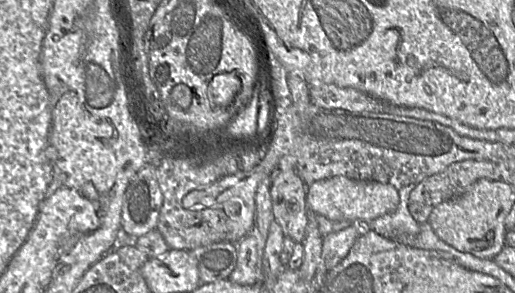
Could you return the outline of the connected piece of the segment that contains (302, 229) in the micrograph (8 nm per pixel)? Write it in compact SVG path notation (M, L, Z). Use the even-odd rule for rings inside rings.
M282 171L270 186L274 219L280 225L284 236L291 238L295 243L302 243L305 237L308 223L307 187L296 171Z

